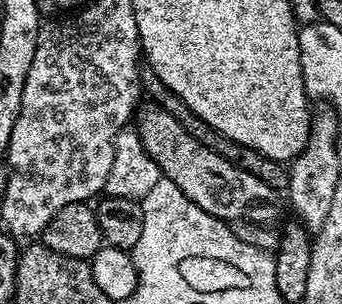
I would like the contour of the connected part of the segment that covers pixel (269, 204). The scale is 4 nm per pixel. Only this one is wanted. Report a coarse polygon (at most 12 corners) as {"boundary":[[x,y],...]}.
{"boundary":[[161,105],[136,128],[163,178],[227,223],[270,225],[279,190],[228,163]]}

